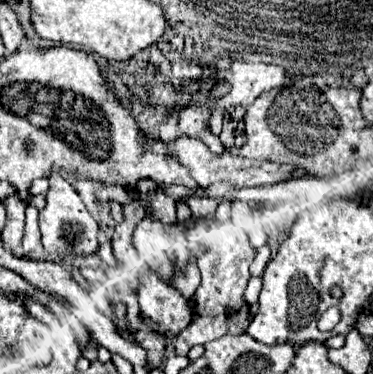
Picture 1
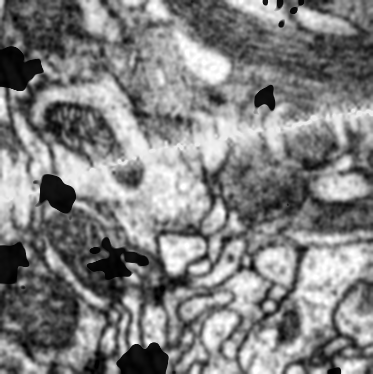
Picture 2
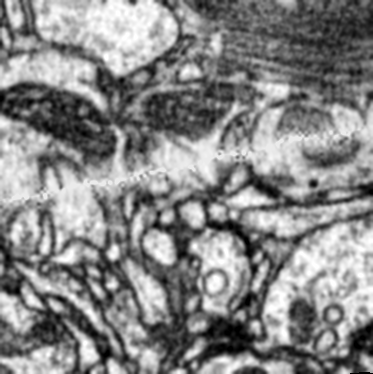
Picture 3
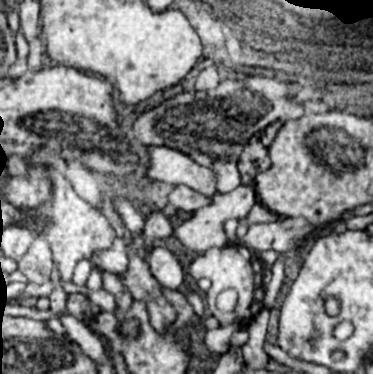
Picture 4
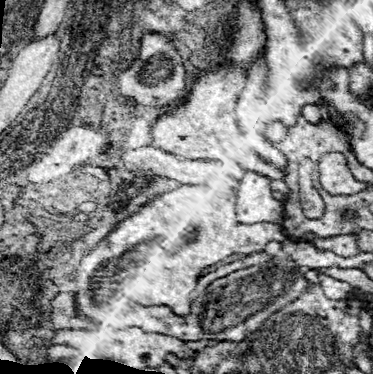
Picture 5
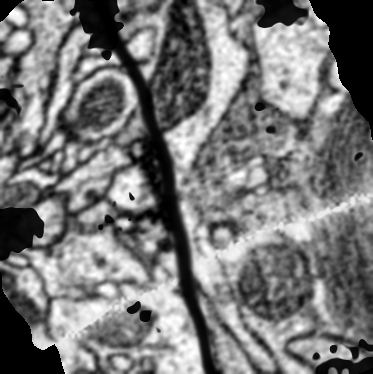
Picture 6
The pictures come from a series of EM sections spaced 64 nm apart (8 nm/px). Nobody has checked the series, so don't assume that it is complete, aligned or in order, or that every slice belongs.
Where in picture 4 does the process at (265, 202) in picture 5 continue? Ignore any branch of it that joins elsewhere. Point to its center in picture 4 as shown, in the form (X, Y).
(163, 264)

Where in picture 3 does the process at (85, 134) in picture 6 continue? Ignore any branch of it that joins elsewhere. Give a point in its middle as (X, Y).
(77, 214)

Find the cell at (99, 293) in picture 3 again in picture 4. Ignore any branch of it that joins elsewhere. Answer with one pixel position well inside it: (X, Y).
(104, 299)

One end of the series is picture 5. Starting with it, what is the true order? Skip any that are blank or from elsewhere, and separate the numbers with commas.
5, 2, 6, 1, 3, 4

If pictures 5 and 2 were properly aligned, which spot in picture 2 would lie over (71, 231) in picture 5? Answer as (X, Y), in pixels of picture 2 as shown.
(125, 84)

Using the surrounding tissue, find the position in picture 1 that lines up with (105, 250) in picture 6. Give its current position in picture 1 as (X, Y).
(217, 274)

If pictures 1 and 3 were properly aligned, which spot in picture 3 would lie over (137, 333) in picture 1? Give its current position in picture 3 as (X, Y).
(134, 346)

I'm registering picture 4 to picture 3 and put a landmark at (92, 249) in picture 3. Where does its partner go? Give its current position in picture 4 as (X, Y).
(103, 271)

